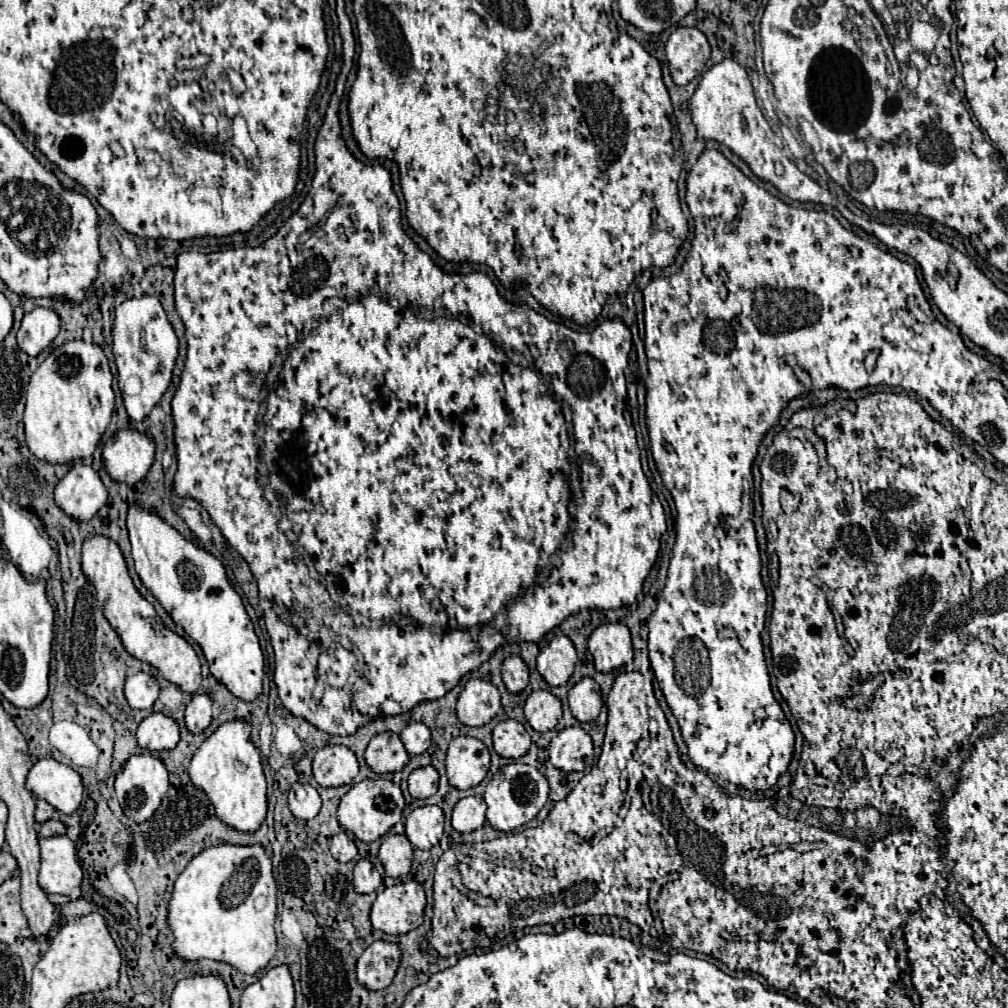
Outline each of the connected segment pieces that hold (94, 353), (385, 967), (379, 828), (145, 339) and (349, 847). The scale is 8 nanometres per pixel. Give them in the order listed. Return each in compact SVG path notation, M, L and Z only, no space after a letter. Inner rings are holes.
M70 340L56 346L38 366L28 384L24 428L34 456L54 464L82 460L94 454L114 412L112 372L98 344Z
M386 940L372 942L358 958L356 964L358 982L362 982L362 986L366 986L368 990L382 990L390 986L400 960L402 950L398 944Z
M374 778L374 780L362 780L354 784L342 798L338 806L338 822L350 830L358 840L372 842L382 838L396 822L402 820L404 812L404 794L398 784L386 778Z
M154 294L134 296L116 306L112 326L112 354L118 368L118 386L126 404L130 420L140 422L160 402L162 394L170 386L172 370L178 356L178 336L168 322L168 316Z
M340 832L332 838L332 844L330 844L330 852L332 856L338 860L338 862L348 862L352 860L356 854L358 854L358 848L354 844L354 840L346 834L346 832Z

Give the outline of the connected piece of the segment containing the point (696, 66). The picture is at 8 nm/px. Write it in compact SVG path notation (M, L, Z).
M676 28L666 42L666 56L672 80L686 86L702 72L706 60L710 58L710 44L698 28Z

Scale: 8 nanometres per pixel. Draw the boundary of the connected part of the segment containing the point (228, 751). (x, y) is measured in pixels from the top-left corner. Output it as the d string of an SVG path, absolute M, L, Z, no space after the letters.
M236 718L224 722L196 750L188 774L194 786L208 794L216 806L218 818L236 830L254 832L266 818L266 778L262 772L260 752L252 742L252 722Z

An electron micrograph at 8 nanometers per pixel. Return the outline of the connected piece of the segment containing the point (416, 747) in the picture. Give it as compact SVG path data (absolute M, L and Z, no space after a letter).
M410 722L402 732L400 740L406 746L408 754L422 754L430 746L430 728L422 722Z

